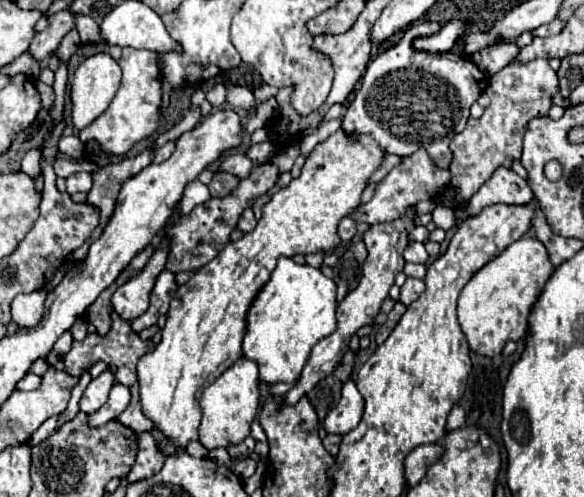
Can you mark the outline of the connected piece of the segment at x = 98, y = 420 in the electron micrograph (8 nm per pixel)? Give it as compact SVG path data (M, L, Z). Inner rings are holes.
M114 384L108 396L108 402L94 414L90 414L90 426L102 426L108 420L118 418L130 402L130 390L124 384Z

